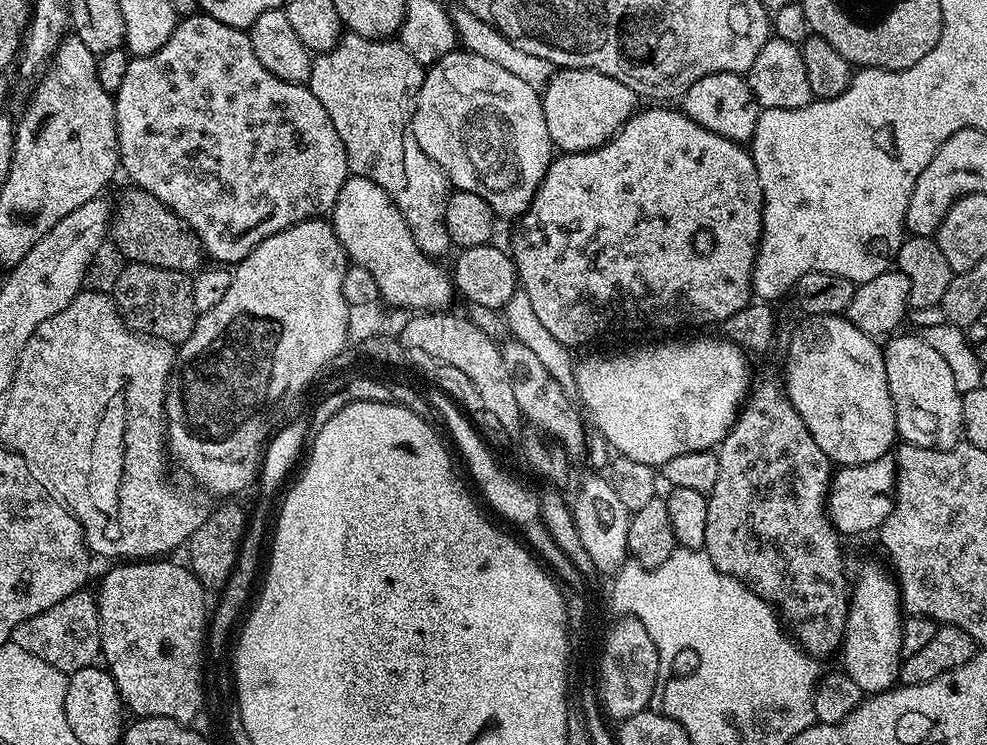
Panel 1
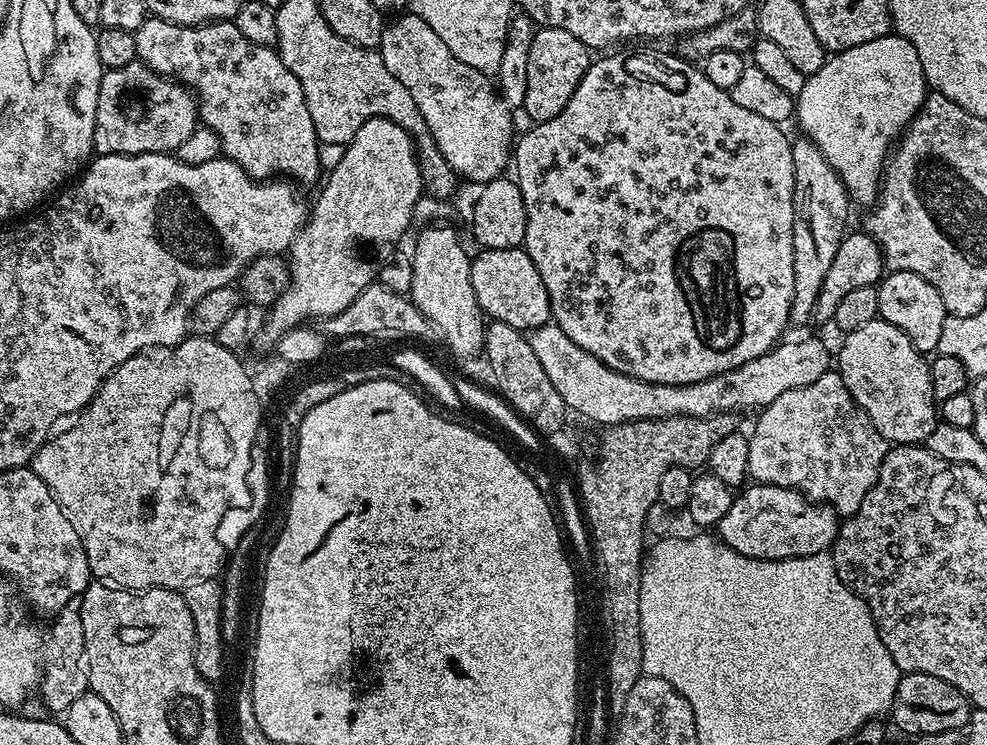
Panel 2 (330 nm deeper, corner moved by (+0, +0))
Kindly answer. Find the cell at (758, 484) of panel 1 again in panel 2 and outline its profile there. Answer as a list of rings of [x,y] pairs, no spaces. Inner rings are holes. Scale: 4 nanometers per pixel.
[[[798,138],[792,140],[792,153],[794,154],[794,298],[790,302],[790,312],[788,319],[793,325],[804,324],[809,319],[813,319],[816,311],[816,303],[818,302],[818,290],[822,290],[822,282],[826,279],[826,270],[830,270],[830,266],[834,262],[834,254],[838,254],[838,246],[844,241],[846,235],[846,227],[844,223],[848,220],[848,204],[850,205],[850,197],[848,195],[848,187],[842,182],[842,178],[834,170],[834,166],[830,166],[830,162],[826,162],[826,158],[822,154],[822,150],[818,150],[818,146],[814,146],[814,142],[807,138]]]

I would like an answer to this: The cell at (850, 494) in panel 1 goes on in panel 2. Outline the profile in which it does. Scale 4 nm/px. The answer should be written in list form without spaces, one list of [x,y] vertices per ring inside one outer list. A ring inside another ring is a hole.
[[[755,482],[749,483],[733,499],[730,510],[726,510],[718,525],[718,539],[730,546],[730,550],[759,560],[785,560],[828,552],[837,535],[838,514],[833,508],[817,504],[792,488]]]

